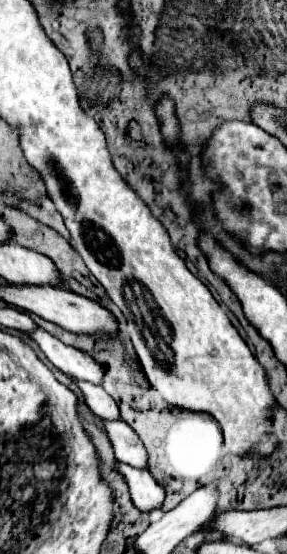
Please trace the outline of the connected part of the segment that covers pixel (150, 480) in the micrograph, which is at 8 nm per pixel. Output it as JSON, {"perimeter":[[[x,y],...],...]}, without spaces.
{"perimeter":[[[118,463],[118,471],[126,477],[132,501],[140,511],[150,513],[150,511],[162,507],[162,503],[166,499],[166,491],[162,491],[162,487],[158,487],[158,481],[150,475],[150,471],[140,471],[140,469],[128,467],[124,463]]]}

